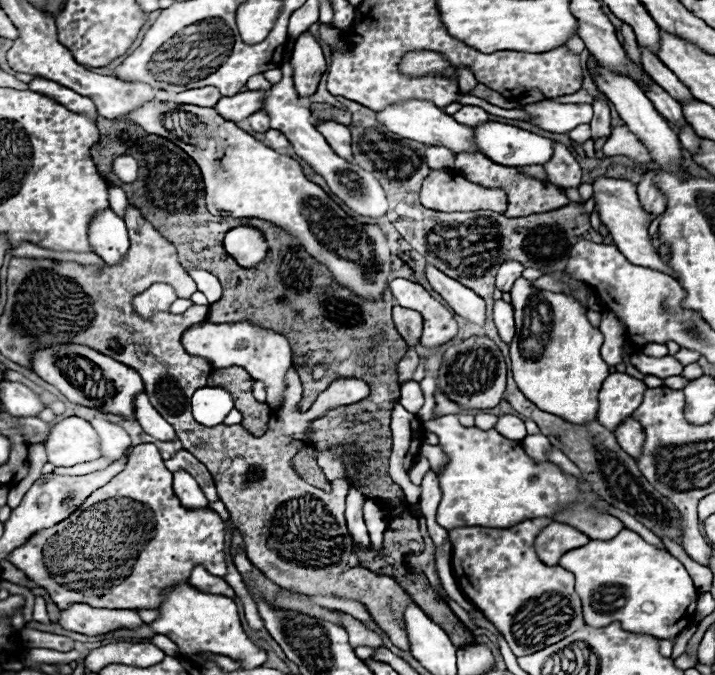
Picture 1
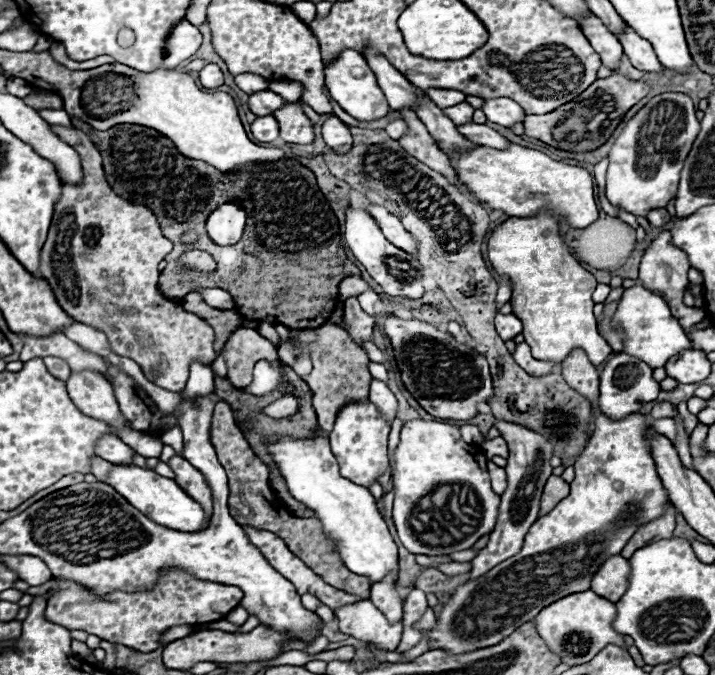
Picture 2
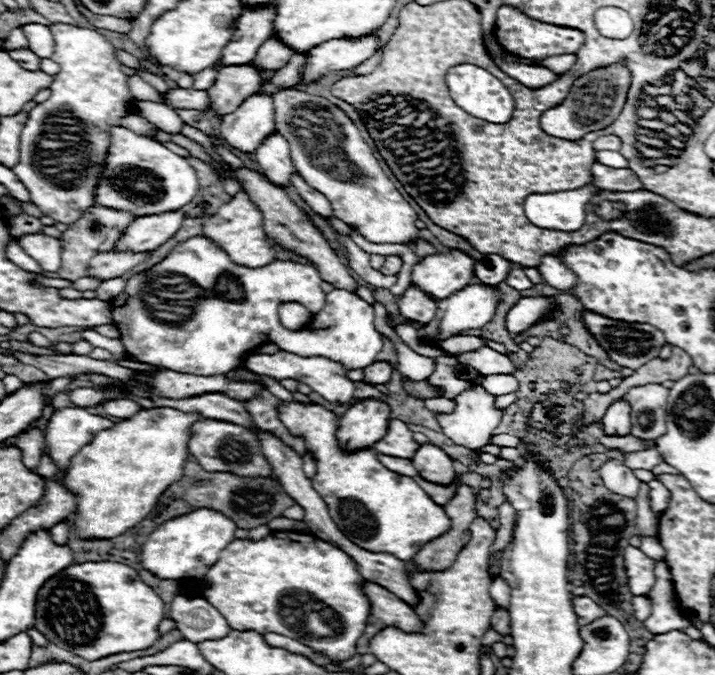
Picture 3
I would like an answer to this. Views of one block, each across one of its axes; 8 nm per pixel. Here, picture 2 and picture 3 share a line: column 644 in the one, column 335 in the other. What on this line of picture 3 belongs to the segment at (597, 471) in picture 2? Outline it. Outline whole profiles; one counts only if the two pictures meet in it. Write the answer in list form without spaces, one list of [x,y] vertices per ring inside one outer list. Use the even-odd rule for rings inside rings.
[[[286,402],[286,406],[280,408],[280,418],[282,418],[282,424],[286,428],[290,428],[290,432],[296,432],[296,436],[304,436],[308,440],[308,450],[318,460],[318,472],[312,478],[312,486],[316,488],[316,492],[320,492],[320,496],[328,504],[328,512],[330,512],[332,520],[336,522],[336,526],[340,530],[344,530],[348,540],[352,540],[360,548],[370,550],[370,552],[388,552],[404,562],[408,562],[408,560],[412,560],[412,556],[416,556],[416,552],[422,548],[422,544],[426,544],[428,540],[434,540],[436,536],[442,536],[450,528],[450,518],[444,512],[444,508],[440,504],[436,504],[412,478],[384,468],[380,464],[380,460],[376,460],[376,454],[372,450],[360,450],[360,452],[352,452],[352,454],[342,452],[336,442],[338,418],[330,410],[326,410],[318,404],[306,406],[300,402],[296,402],[296,404]]]

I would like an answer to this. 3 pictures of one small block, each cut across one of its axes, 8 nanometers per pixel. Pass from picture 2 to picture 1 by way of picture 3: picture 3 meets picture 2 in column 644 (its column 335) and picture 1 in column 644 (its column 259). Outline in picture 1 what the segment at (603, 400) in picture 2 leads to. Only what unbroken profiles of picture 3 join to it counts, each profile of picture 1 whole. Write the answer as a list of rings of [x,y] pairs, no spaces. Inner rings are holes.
[[[632,354],[630,358],[632,366],[636,366],[642,374],[652,374],[658,378],[670,378],[670,376],[680,376],[684,366],[674,358],[674,356],[664,356],[664,358],[650,358],[646,354]]]

